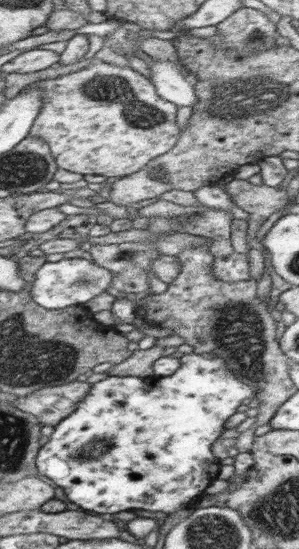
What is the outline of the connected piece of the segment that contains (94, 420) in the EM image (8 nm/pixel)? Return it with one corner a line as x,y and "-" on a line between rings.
191,353
177,361
179,369
165,377
107,376
91,384
74,411
53,426
48,441
38,449
37,473
61,487
71,503
93,513
130,509
175,513
191,507
189,503
215,479
220,466
209,451
211,443
223,433
225,419
235,413
241,399
253,397
254,389
237,378
223,358

